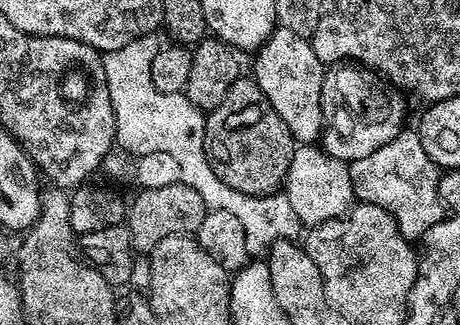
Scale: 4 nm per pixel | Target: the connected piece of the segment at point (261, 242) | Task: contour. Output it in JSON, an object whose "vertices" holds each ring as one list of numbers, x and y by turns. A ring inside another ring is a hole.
{"vertices":[[151,35,132,39,116,51,105,54,104,75,108,79,108,95,112,99,112,111,116,115,117,144,127,154,143,157,148,151,160,151,172,155,180,163,181,184,192,187,200,199,204,199,207,210,232,211,244,226,244,239,248,242,251,258,258,259,278,241,292,241,301,238,304,226,285,192,269,193,263,197,246,195,228,187,224,179,216,175,206,154,206,118,203,110,186,98,185,92,165,93,152,83,152,61,160,48,157,36]]}

